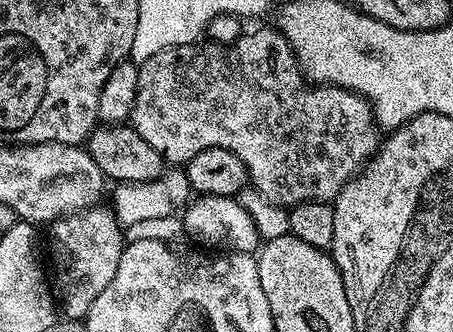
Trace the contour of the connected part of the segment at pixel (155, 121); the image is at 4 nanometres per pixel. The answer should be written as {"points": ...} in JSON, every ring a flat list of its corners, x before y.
{"points":[[279,28,256,29,253,33,241,32,240,38,232,45,202,44,172,46,168,50,150,55,150,59,138,65,138,89,134,95,134,107,130,118,132,128,136,129,138,135,142,135,142,139,146,139,146,143,150,143,150,147,154,147,154,151,158,151,158,155,162,155,165,162,172,167,183,166,190,159,194,159,198,151,206,151,206,147,222,147,234,151,234,155,242,159,251,188,266,195,266,199,270,199,270,203,275,205,291,207,307,201,335,202,345,183,351,177,355,177,372,160,380,147,382,133,376,124,376,117,372,114,372,105,367,99,353,89,309,83,304,72,300,70,300,64,297,63,295,55,292,54,290,43]]}

